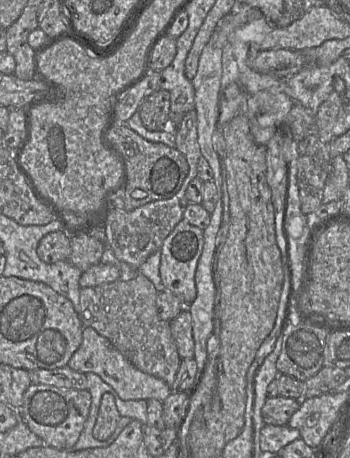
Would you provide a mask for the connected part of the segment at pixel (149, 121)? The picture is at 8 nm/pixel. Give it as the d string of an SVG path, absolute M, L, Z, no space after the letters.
M159 89L146 97L138 113L143 126L151 132L163 131L168 127L170 93Z

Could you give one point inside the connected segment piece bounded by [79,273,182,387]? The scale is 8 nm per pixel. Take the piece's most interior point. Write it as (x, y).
(125, 312)

